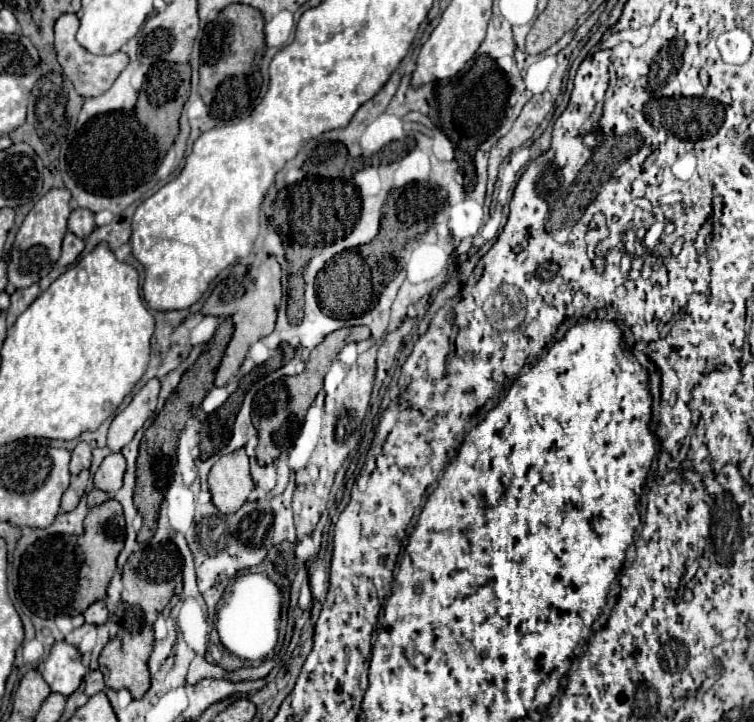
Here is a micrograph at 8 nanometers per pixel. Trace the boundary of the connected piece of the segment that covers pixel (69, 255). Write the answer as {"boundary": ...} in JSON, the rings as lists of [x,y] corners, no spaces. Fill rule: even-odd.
{"boundary":[[[67,233],[65,239],[63,239],[63,251],[61,251],[61,257],[59,257],[59,265],[69,267],[69,265],[77,263],[83,249],[85,249],[85,241],[79,239],[73,233]]]}

